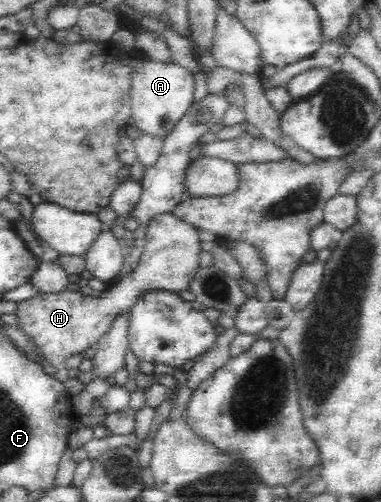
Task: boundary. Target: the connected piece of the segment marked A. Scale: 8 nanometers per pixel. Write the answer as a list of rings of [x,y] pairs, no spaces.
[[[141,55],[131,74],[131,117],[142,133],[165,138],[193,104],[194,80],[186,67]]]

